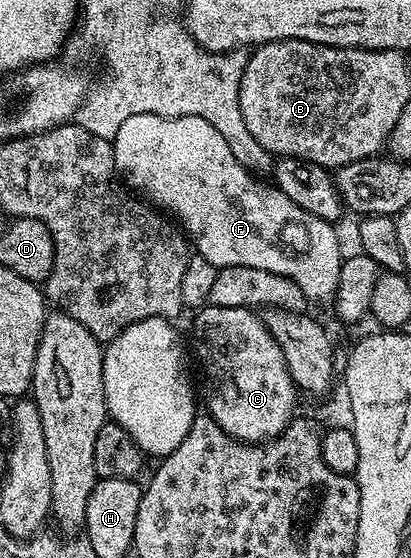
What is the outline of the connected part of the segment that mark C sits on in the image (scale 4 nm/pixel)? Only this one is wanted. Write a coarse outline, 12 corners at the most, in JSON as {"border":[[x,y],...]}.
{"border":[[206,304],[193,322],[205,406],[264,444],[298,387],[264,321]]}

